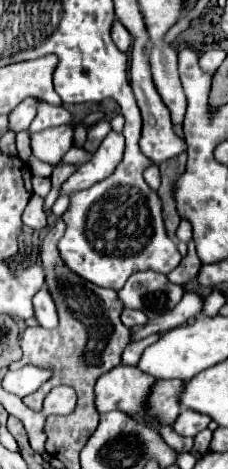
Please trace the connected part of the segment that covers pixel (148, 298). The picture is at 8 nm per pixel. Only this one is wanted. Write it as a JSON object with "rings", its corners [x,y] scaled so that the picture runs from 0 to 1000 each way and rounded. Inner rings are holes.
{"rings":[[[627,578],[583,582],[513,629],[548,659],[610,659],[671,680],[732,659],[759,659],[794,642],[803,612],[741,603],[715,582]]]}

